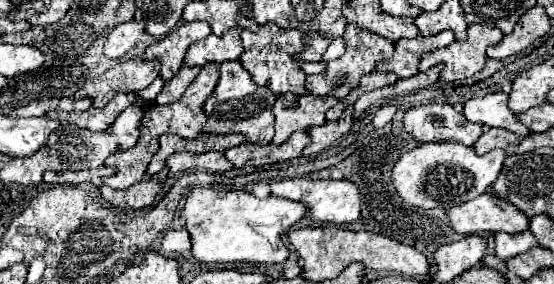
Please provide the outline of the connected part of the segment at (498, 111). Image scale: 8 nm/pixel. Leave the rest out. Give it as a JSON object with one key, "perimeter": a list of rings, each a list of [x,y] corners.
{"perimeter":[[[494,92],[494,94],[486,94],[482,98],[470,98],[464,104],[464,116],[468,116],[470,122],[506,128],[520,136],[530,134],[528,128],[524,128],[524,124],[520,124],[518,114],[512,114],[512,110],[508,108],[506,92]]]}

